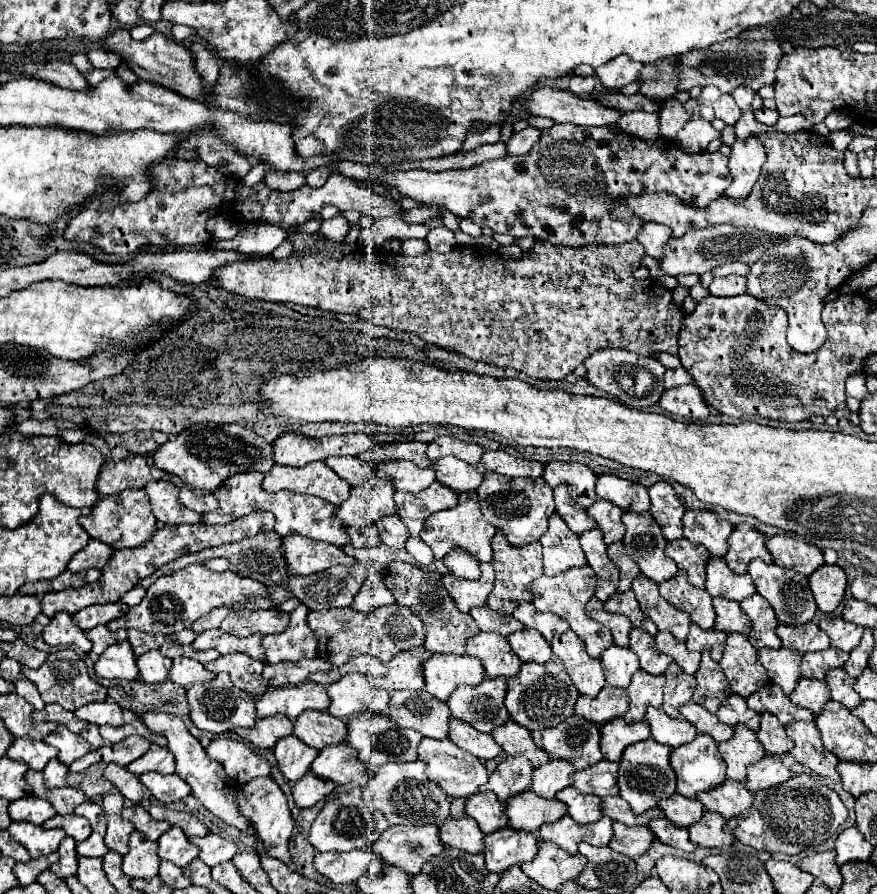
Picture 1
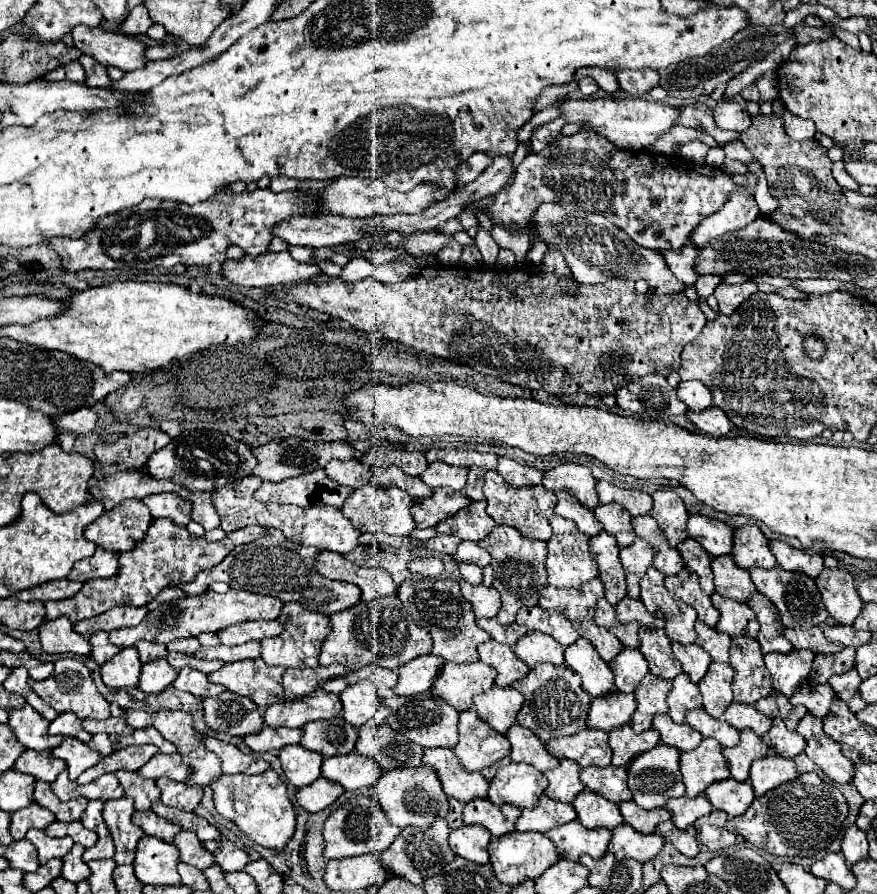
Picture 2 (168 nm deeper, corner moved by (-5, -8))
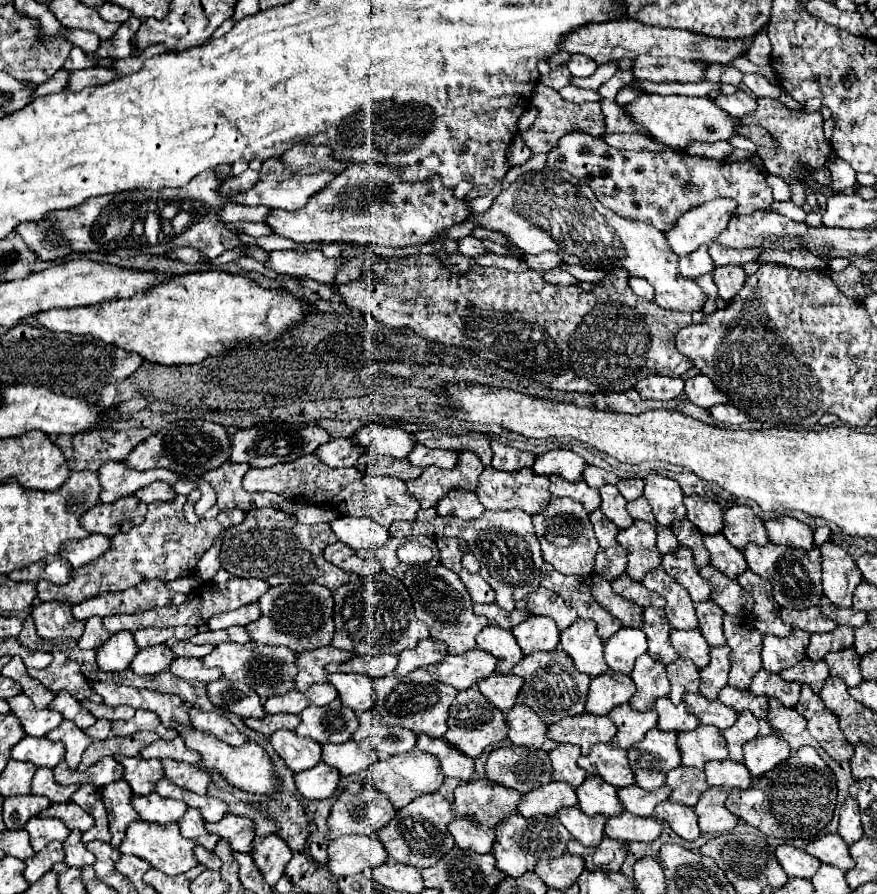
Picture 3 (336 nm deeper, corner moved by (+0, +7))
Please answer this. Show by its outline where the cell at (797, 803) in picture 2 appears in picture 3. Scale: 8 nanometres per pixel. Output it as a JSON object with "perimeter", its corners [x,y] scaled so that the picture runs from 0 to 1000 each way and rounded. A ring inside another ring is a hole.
{"perimeter":[[[913,834],[895,855],[859,872],[852,884],[838,881],[829,890],[829,904],[838,913],[881,937],[929,937],[948,919],[952,899],[952,868],[927,834]]]}

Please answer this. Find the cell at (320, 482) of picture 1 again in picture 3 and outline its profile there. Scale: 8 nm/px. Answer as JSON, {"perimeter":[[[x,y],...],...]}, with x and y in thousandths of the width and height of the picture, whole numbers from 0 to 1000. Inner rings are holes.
{"perimeter":[[[350,508],[339,512],[330,519],[314,519],[309,523],[291,526],[286,523],[277,535],[277,546],[282,550],[314,550],[318,555],[325,555],[325,559],[339,559],[339,562],[352,562],[352,564],[371,564],[377,562],[396,541],[412,535],[412,528],[407,523],[375,523],[371,521],[359,508]]]}

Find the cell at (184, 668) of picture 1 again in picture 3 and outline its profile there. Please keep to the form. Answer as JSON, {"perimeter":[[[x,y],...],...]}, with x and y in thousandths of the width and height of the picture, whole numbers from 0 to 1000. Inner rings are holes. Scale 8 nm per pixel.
{"perimeter":[[[200,736],[193,749],[202,758],[225,761],[225,763],[234,763],[234,765],[254,756],[250,747],[234,747],[234,743],[227,736]]]}

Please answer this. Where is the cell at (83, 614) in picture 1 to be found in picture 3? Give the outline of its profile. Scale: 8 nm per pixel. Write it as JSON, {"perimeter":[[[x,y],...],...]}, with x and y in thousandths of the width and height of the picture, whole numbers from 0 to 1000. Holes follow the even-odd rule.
{"perimeter":[[[168,649],[143,662],[124,662],[120,667],[101,669],[83,678],[88,694],[104,689],[129,689],[129,687],[156,687],[177,678],[204,678],[213,671],[213,664],[202,664],[188,655],[186,649]]]}

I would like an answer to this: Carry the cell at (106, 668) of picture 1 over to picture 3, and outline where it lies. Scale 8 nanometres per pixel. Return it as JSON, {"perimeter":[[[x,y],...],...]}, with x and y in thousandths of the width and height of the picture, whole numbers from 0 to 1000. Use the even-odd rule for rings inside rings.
{"perimeter":[[[149,707],[129,709],[113,727],[111,727],[111,745],[117,752],[136,752],[147,747],[152,734],[158,729]]]}

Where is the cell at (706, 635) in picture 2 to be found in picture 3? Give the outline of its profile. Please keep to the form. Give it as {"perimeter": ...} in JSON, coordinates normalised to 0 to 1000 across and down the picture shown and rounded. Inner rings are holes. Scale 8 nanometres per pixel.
{"perimeter":[[[811,671],[795,673],[792,676],[795,689],[797,689],[797,705],[802,707],[808,723],[827,723],[824,711],[824,685],[818,676]]]}

